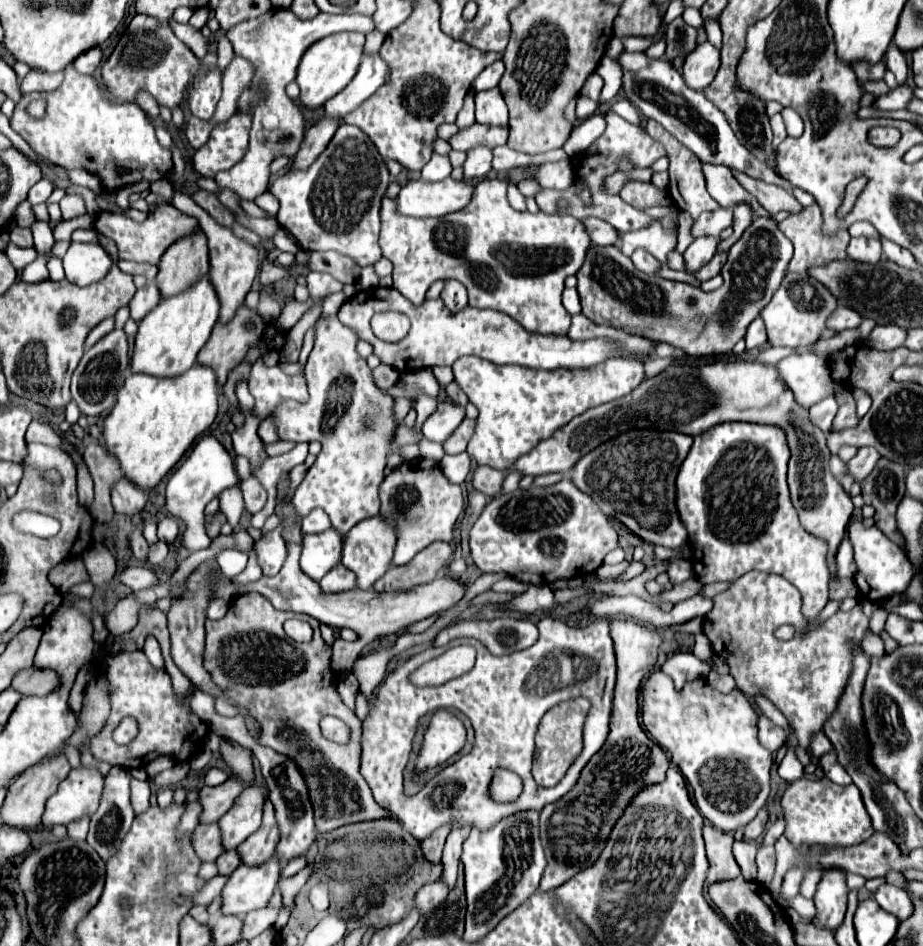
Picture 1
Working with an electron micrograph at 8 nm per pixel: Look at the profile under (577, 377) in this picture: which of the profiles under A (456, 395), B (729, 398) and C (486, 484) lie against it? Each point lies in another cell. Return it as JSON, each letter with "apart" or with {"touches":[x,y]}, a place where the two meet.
{"A":{"touches":[461,390]},"B":{"touches":[570,420]},"C":{"touches":[491,467]}}

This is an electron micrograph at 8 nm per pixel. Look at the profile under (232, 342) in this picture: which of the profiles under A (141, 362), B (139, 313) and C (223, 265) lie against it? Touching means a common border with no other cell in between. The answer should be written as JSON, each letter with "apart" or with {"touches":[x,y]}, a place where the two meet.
{"A":{"touches":[207,340]},"B":"apart","C":{"touches":[232,316]}}

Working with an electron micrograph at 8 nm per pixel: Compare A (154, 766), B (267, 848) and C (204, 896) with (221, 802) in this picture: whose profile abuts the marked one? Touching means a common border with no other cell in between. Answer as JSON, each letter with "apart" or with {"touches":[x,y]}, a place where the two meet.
{"A":"apart","B":"apart","C":"apart"}

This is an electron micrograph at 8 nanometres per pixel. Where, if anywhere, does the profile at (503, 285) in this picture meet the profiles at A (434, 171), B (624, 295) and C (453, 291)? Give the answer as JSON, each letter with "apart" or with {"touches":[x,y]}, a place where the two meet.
{"A":"apart","B":{"touches":[584,259]},"C":{"touches":[463,286]}}

